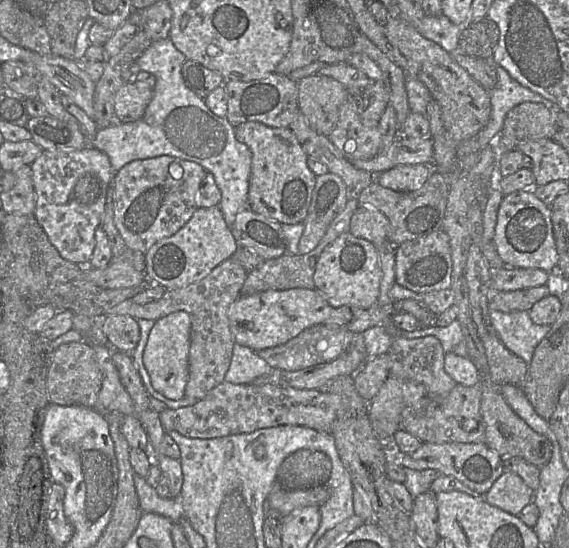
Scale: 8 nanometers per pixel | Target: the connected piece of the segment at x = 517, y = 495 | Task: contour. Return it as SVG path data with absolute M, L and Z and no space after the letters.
M503 472L485 494L485 501L512 515L518 515L527 504L532 502L533 495L534 491L519 475Z

